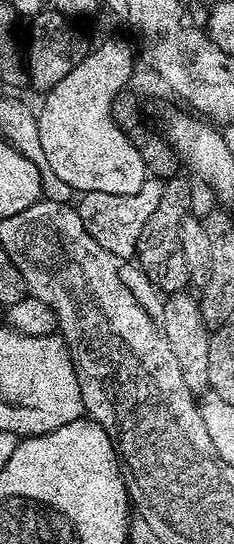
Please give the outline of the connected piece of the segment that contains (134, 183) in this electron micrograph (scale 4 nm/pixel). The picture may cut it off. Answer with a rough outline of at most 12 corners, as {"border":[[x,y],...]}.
{"border":[[121,38],[92,47],[36,111],[51,172],[130,194],[147,171],[111,104]]}

